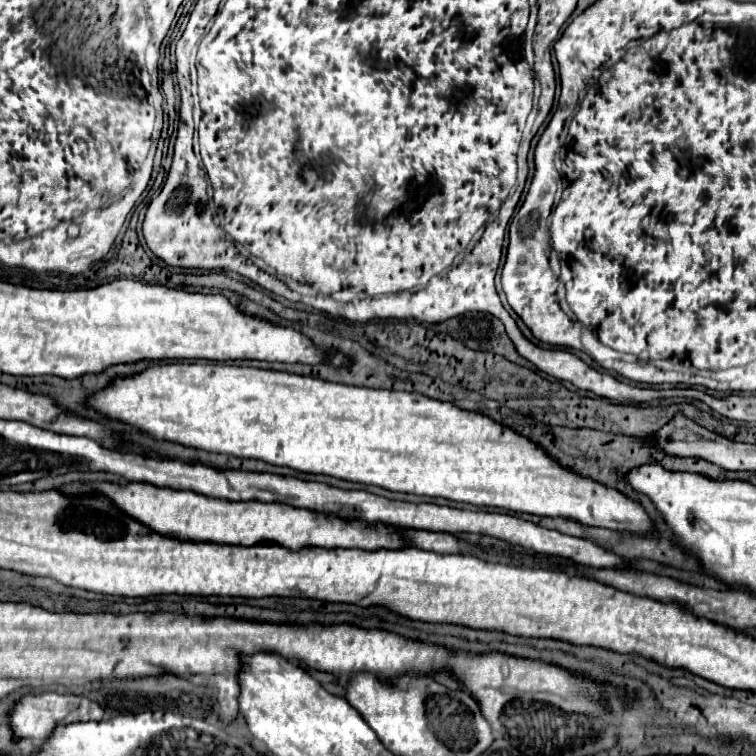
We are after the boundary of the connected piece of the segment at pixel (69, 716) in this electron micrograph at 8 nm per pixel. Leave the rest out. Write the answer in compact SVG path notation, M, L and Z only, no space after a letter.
M26 694L22 696L8 712L10 718L10 728L16 738L30 738L34 746L40 746L42 740L48 738L48 732L52 732L54 726L58 724L70 724L70 722L86 722L86 720L102 720L104 710L96 704L90 702L88 698L82 696L62 696L62 694Z

